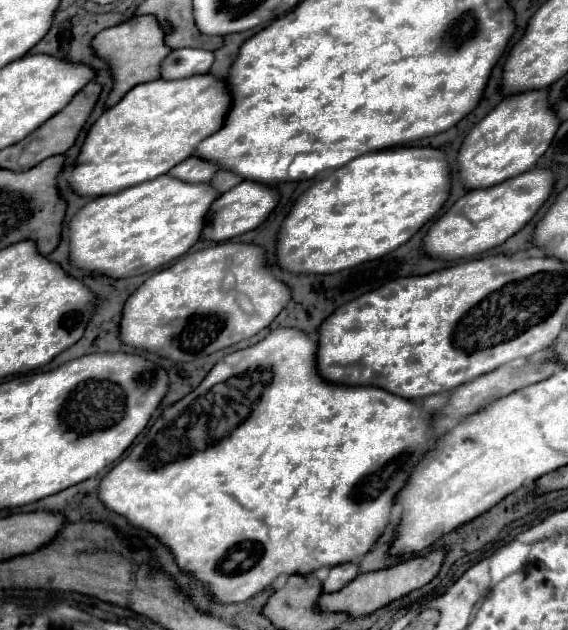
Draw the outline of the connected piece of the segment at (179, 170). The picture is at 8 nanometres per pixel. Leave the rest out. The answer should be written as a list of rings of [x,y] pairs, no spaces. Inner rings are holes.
[[[190,156],[184,162],[176,164],[170,170],[170,176],[182,176],[182,180],[206,180],[208,182],[216,174],[216,170],[218,170],[216,164]]]

